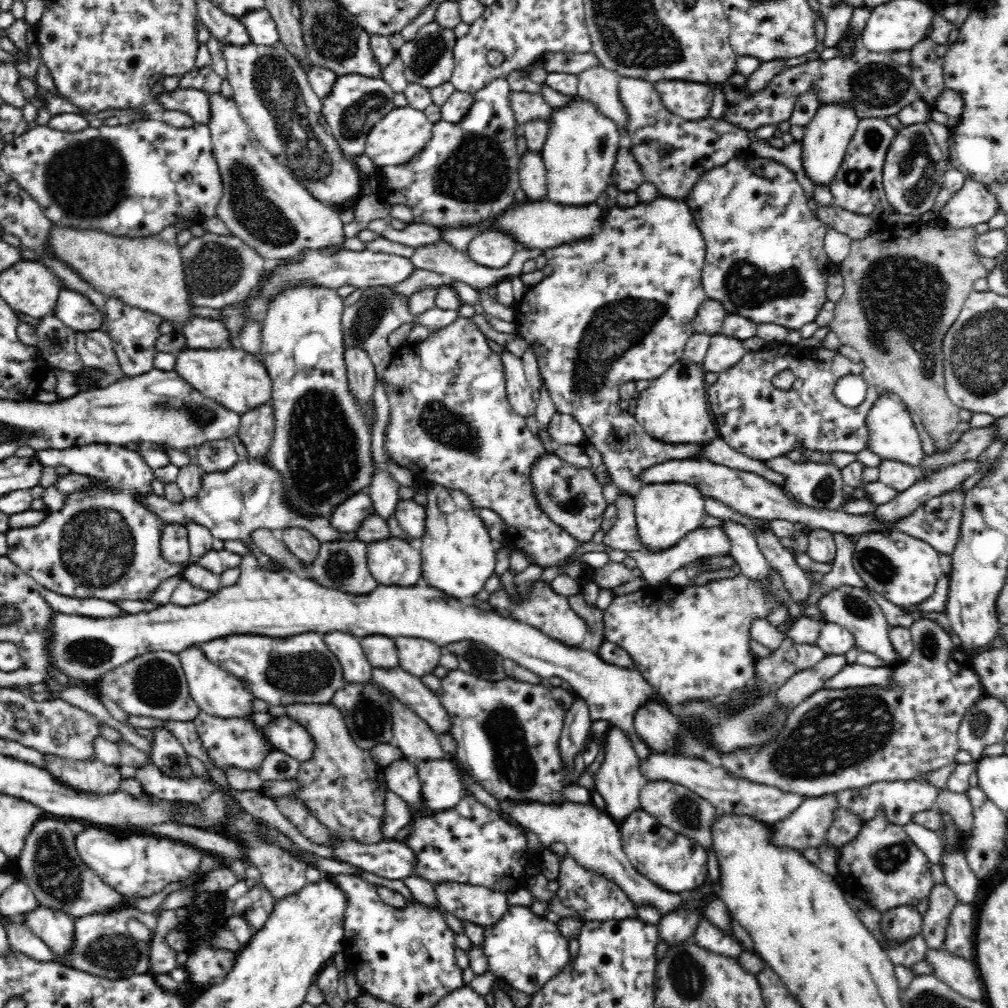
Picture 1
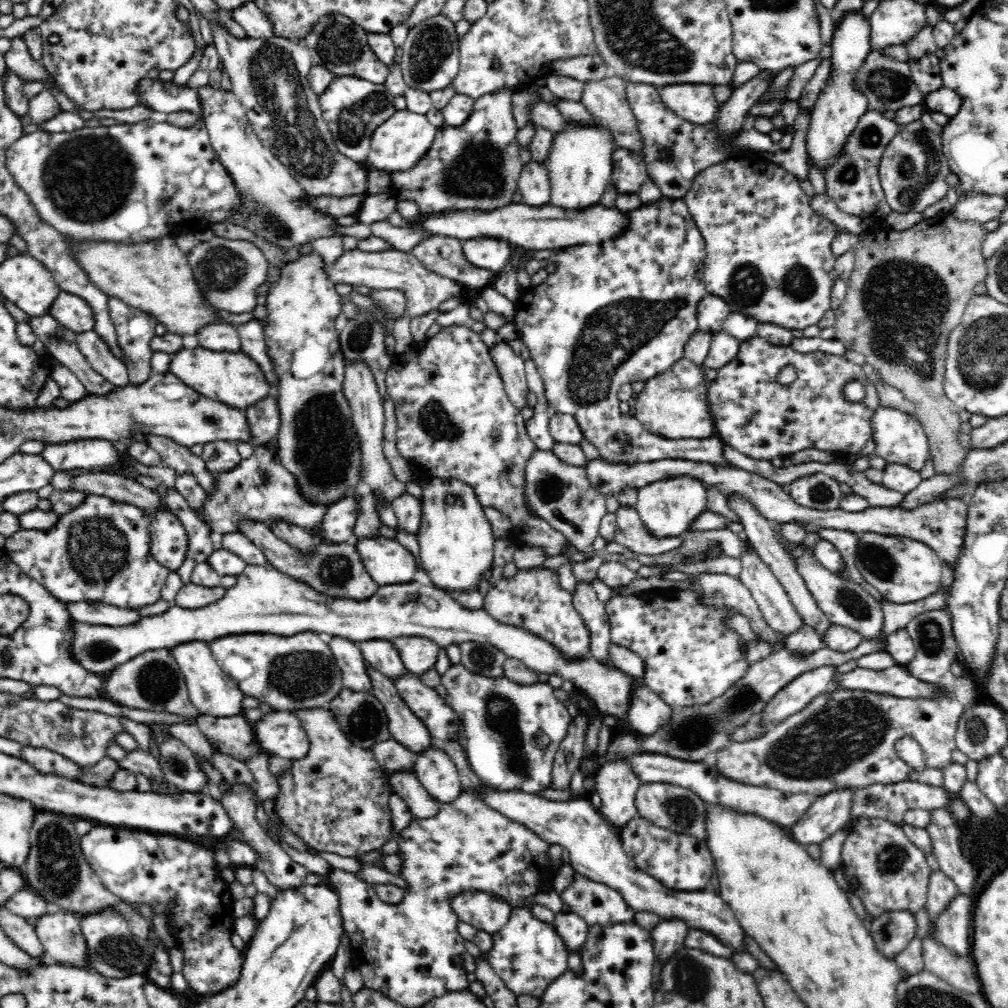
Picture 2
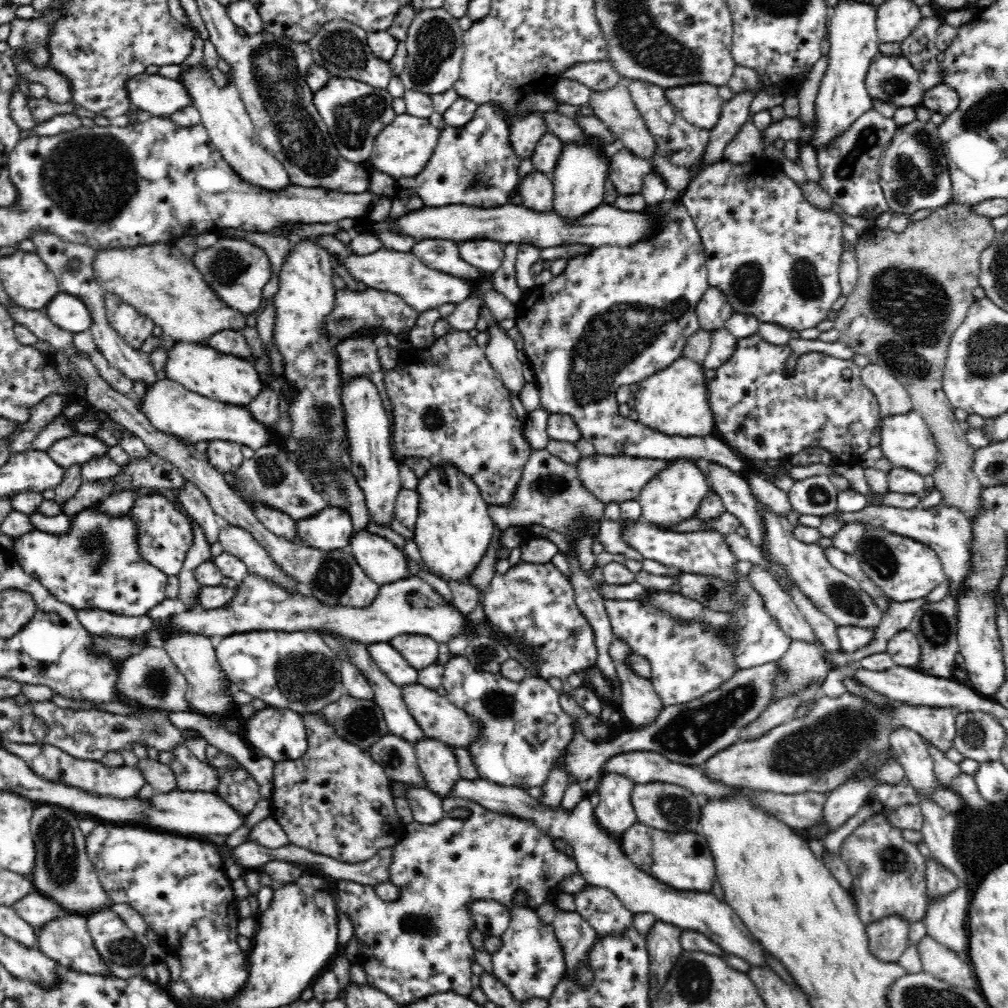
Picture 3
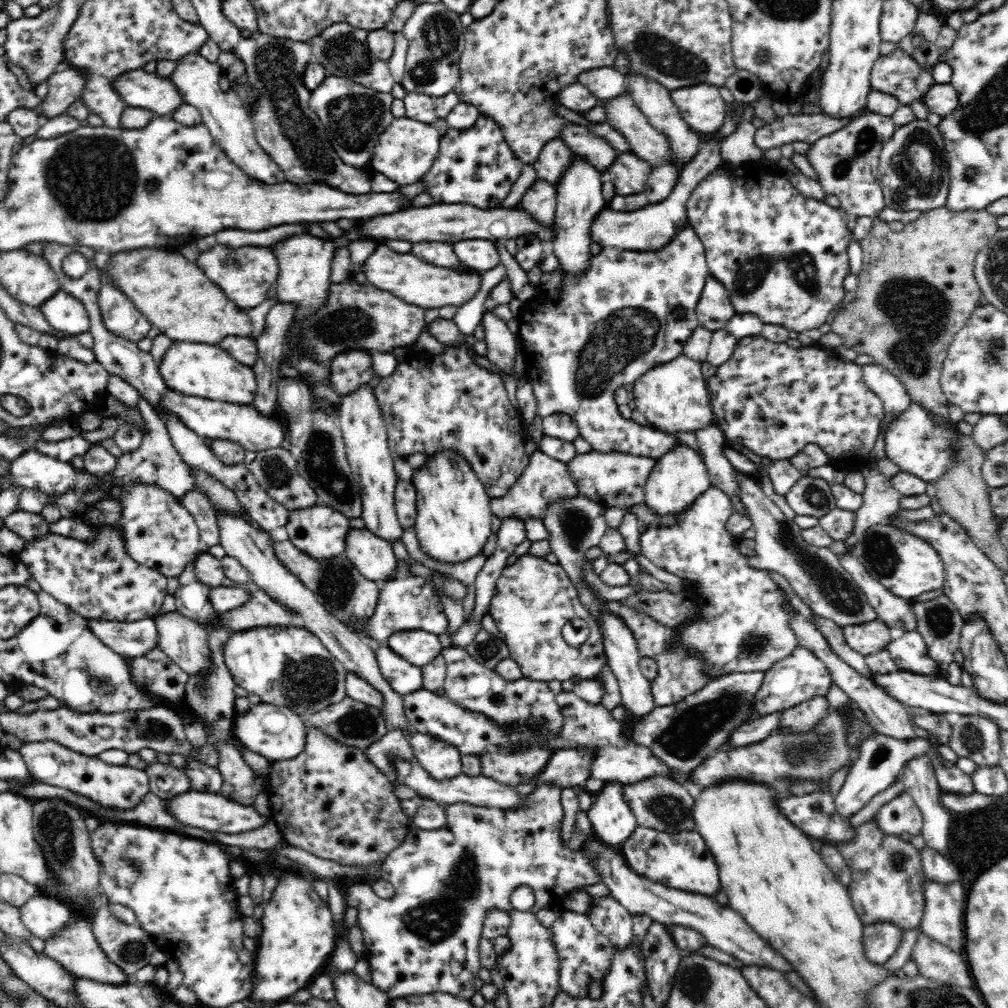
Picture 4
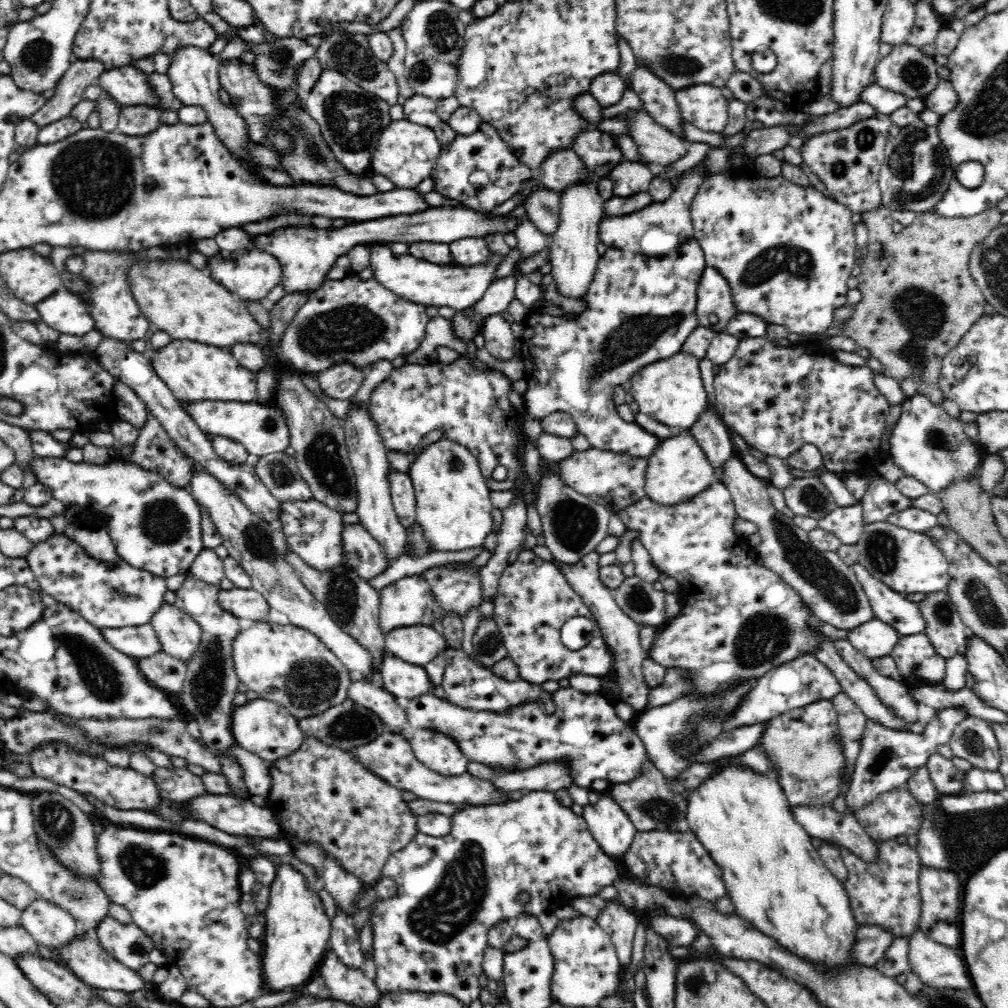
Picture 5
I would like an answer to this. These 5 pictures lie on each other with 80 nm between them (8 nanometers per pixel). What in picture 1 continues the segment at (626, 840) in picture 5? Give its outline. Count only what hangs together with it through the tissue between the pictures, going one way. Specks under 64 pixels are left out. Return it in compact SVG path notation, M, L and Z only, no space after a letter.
M612 726L605 735L604 745L604 760L599 766L598 773L594 776L595 791L602 796L605 802L604 811L606 814L620 824L639 808L640 790L647 783L647 780L640 773L640 759L636 756L628 733Z

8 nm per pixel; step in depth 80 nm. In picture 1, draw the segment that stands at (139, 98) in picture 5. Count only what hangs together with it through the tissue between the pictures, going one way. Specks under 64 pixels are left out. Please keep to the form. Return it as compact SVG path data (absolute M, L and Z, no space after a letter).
M163 88L154 99L164 110L179 110L189 114L196 123L207 124L210 120L210 101L203 90L194 88L176 88L167 92Z

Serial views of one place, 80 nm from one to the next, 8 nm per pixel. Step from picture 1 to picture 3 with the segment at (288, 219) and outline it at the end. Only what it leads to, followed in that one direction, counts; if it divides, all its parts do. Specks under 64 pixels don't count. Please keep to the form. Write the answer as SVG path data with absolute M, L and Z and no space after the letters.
M204 61L185 68L188 69L183 71L182 68L177 80L186 88L192 104L199 110L201 123L207 128L214 147L218 149L233 171L245 182L265 190L282 190L290 186L291 182L284 165L260 145L245 104L231 89L236 84L234 71L230 70L228 74L229 88L220 89L216 81L212 79L212 68L207 67Z

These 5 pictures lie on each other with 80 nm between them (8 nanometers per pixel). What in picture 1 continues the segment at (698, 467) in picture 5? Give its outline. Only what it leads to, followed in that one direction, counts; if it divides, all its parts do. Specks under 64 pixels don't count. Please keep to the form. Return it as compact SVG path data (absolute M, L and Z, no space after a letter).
M660 482L644 485L633 498L642 541L652 551L664 551L685 535L702 526L707 515L705 497L700 489L687 482Z

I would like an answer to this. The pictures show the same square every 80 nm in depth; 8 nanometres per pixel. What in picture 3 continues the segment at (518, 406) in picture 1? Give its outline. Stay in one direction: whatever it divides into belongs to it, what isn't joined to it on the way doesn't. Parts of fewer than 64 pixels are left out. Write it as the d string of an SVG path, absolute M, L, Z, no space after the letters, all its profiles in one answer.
M483 306L480 315L485 318L487 324L486 358L490 361L492 368L500 375L505 387L509 391L520 392L525 383L522 376L523 362L516 357L517 350L514 340L508 335L508 330L499 325L490 309Z

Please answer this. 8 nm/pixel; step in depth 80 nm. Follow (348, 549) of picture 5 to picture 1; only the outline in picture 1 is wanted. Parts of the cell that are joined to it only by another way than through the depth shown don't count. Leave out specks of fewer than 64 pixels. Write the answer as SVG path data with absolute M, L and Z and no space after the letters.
M398 538L366 544L367 566L376 582L386 586L414 586L422 579L419 546Z

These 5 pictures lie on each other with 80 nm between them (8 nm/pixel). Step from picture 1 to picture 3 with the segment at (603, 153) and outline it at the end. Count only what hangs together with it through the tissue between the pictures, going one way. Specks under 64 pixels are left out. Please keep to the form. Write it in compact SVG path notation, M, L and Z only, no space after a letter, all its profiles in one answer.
M564 145L558 165L550 176L555 192L553 210L562 221L568 221L571 225L604 203L604 184L610 170L609 160L603 158L604 150L601 146Z

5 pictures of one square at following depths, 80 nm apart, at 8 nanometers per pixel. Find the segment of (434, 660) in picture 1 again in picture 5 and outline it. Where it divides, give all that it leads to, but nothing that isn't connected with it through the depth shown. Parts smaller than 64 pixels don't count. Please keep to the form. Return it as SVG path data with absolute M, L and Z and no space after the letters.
M416 624L386 633L385 649L404 662L425 666L448 645L443 634L430 626Z

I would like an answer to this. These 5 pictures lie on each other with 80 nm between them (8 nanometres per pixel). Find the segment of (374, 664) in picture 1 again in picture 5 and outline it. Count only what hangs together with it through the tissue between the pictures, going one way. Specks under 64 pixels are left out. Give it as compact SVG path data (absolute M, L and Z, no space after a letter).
M386 652L378 667L385 689L399 699L412 700L432 692L434 688L425 667L404 662L390 652Z

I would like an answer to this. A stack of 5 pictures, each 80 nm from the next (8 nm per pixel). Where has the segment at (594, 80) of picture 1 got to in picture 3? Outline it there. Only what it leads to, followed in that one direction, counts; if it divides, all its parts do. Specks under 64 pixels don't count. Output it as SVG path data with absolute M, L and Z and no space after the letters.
M626 81L618 84L616 88L608 90L608 92L592 92L592 96L589 98L589 106L594 109L595 115L615 134L622 148L651 161L656 156L658 143L650 134L640 112L637 111L629 89L625 84Z

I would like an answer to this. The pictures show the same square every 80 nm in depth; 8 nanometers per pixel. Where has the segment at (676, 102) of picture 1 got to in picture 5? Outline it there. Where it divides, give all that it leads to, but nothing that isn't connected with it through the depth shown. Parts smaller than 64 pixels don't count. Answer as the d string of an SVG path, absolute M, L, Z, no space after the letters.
M698 84L692 87L678 89L675 92L676 102L678 103L683 120L692 123L700 130L706 131L713 135L722 133L724 127L728 124L728 99L722 96L720 88L708 84Z

